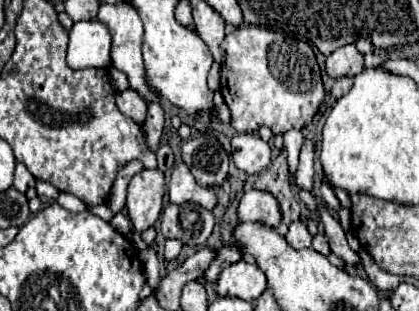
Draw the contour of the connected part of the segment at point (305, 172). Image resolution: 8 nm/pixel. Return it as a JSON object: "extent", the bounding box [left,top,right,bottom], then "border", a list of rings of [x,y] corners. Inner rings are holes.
{"extent":[297,138,313,190],"border":[[[309,138],[303,140],[297,168],[297,184],[305,190],[313,190],[313,142]]]}

